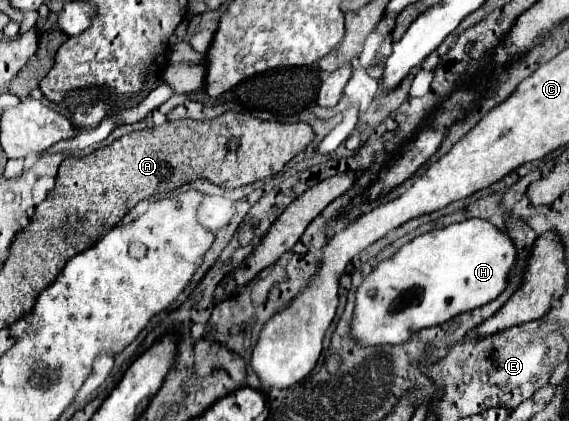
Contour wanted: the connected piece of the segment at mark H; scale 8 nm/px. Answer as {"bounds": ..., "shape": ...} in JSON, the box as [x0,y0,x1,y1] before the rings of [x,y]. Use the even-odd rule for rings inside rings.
{"bounds":[352,218,518,346],"shape":[[[470,218],[416,236],[412,242],[402,246],[392,258],[380,262],[360,284],[356,292],[352,336],[366,346],[400,344],[406,342],[416,330],[422,330],[426,326],[438,326],[462,312],[480,308],[506,290],[510,272],[516,264],[516,256],[518,250],[510,236],[482,218]]]}

